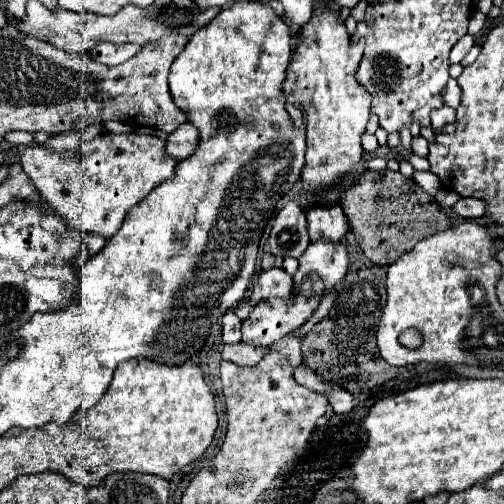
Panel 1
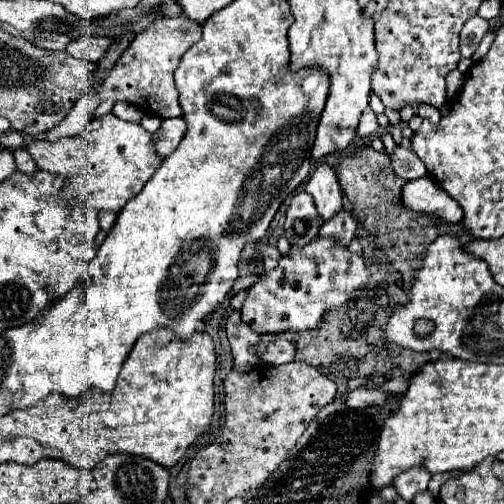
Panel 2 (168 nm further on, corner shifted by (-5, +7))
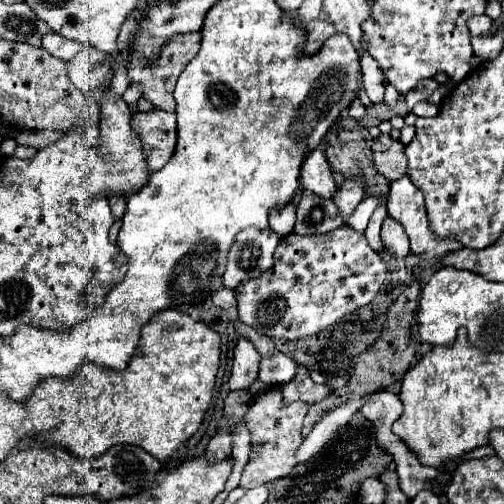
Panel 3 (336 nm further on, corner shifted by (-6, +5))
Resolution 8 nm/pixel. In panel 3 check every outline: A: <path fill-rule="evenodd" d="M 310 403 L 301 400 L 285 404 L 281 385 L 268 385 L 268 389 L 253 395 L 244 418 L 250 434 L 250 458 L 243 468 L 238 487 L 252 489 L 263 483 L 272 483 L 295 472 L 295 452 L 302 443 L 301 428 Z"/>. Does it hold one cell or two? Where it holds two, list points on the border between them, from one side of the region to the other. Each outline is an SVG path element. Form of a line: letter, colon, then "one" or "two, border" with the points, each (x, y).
A: one

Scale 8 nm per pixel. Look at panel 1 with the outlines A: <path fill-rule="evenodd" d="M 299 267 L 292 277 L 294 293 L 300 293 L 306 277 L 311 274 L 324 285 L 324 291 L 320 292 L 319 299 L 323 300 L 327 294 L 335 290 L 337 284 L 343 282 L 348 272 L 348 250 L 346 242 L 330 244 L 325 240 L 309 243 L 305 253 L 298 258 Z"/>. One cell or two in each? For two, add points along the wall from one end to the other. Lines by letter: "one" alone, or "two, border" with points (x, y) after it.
A: one

